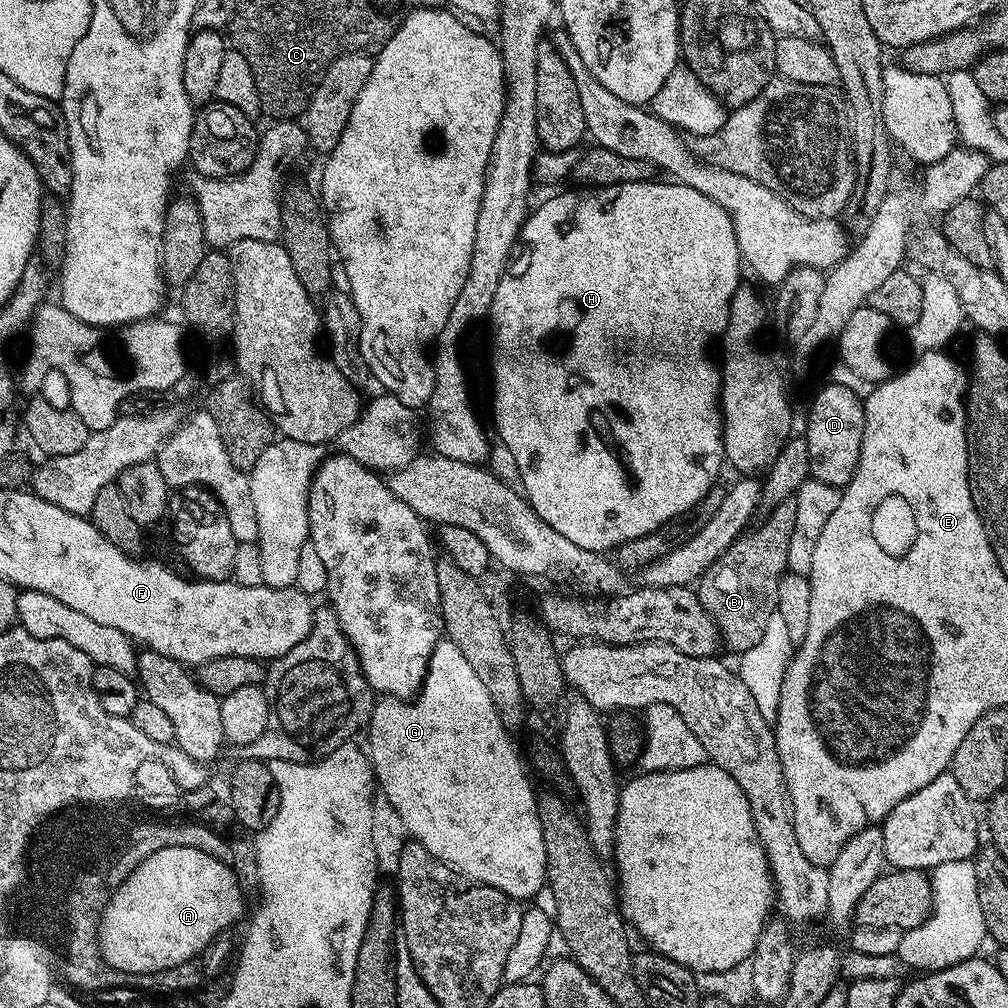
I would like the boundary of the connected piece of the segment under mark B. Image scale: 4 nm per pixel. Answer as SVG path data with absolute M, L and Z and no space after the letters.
M792 502L780 503L767 515L756 529L753 527L737 537L698 584L701 606L718 626L721 641L727 647L729 644L736 654L746 652L762 641L766 624L776 612L780 579L786 574L790 534L794 534L795 506Z

